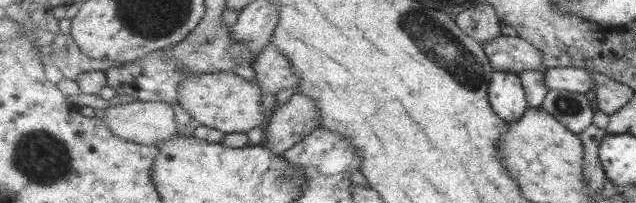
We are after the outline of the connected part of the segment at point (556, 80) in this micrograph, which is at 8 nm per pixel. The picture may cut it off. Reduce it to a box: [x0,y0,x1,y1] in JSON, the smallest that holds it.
[544,67,594,94]

